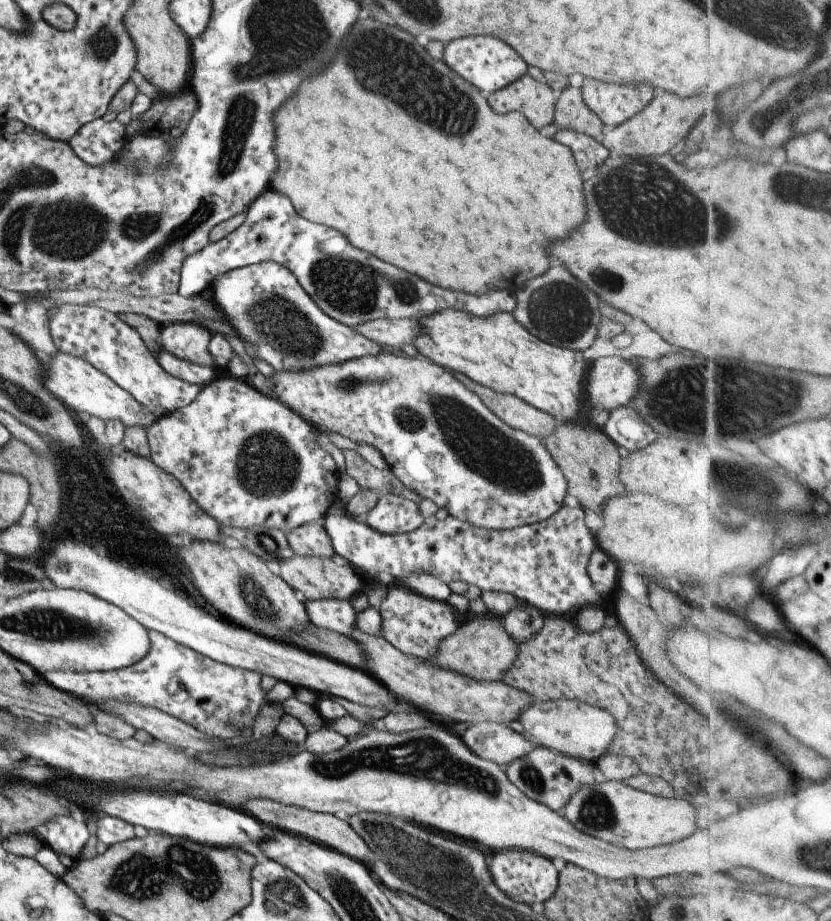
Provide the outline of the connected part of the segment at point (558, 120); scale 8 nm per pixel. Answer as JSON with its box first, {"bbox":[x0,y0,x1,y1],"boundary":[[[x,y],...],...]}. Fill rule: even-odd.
{"bbox":[552,88,604,139],"boundary":[[[563,88],[554,107],[552,124],[556,130],[575,130],[594,139],[599,138],[604,124],[585,106],[579,90]]]}

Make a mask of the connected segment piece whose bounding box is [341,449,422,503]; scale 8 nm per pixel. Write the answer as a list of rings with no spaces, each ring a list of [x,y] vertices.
[[[344,449],[341,454],[345,462],[345,474],[355,480],[359,489],[371,490],[381,495],[394,493],[415,503],[422,500],[415,492],[404,488],[388,467],[377,469],[352,450]]]

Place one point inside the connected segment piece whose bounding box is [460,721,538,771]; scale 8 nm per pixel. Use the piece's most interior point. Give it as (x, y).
(497, 743)

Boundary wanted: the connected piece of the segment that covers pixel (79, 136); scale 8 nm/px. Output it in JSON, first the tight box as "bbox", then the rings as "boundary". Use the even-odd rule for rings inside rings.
{"bbox":[67,117,127,166],"boundary":[[[99,117],[76,130],[67,143],[85,164],[103,166],[121,154],[127,137],[123,124],[116,119],[105,122]]]}

